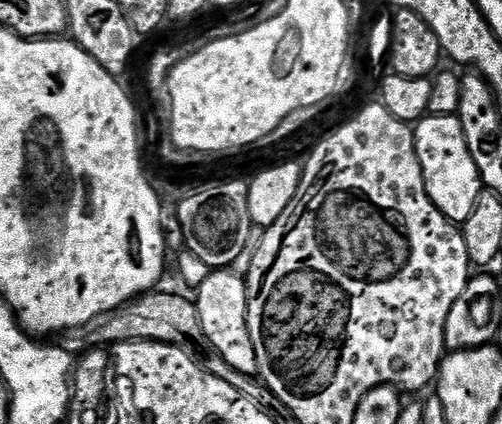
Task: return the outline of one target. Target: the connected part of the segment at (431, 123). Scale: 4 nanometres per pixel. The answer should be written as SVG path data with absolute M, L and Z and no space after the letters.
M427 114L425 119L418 120L413 133L428 197L436 209L440 209L440 213L444 213L444 217L453 223L460 225L468 221L472 208L476 206L476 197L484 188L476 169L476 161L472 161L472 153L468 153L468 141L458 116Z

